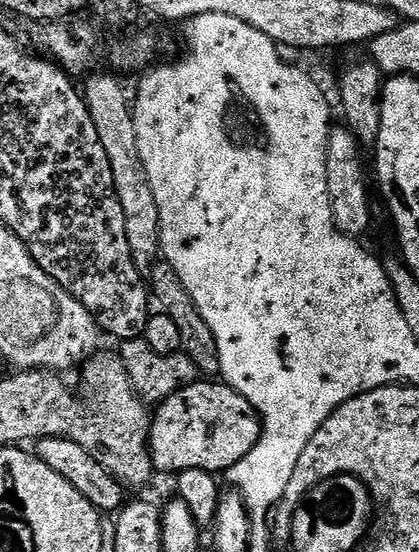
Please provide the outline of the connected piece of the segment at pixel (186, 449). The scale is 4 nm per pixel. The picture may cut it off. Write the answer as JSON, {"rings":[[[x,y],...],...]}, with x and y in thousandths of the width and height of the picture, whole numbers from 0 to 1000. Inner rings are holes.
{"rings":[[[470,687],[458,696],[434,701],[420,712],[384,726],[363,757],[363,779],[353,783],[353,819],[363,822],[365,851],[422,861],[456,850],[480,850],[508,861],[532,859],[568,832],[578,832],[616,803],[621,793],[621,754],[606,737],[568,708],[549,699],[518,694],[506,687]]]}

